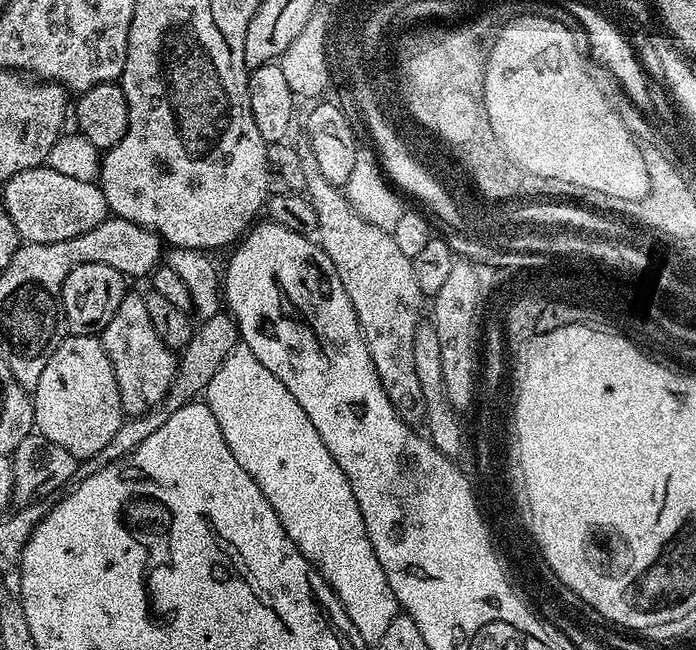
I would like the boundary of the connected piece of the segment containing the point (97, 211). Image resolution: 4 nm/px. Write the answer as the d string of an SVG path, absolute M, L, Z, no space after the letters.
M51 166L22 170L3 181L2 207L14 222L21 241L29 244L66 242L94 230L109 215L108 203L99 183L78 176L67 176Z

